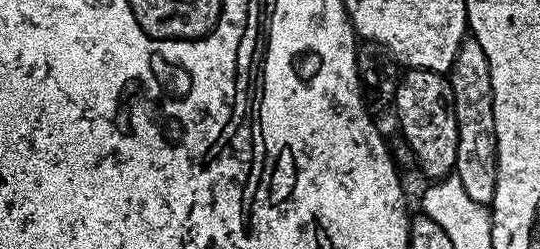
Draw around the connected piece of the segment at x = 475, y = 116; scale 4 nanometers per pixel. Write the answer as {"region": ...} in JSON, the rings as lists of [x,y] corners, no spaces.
{"region":[[[466,38],[455,54],[447,79],[453,95],[455,126],[457,127],[457,167],[455,175],[463,182],[463,190],[477,204],[492,205],[497,181],[497,139],[495,138],[495,110],[491,90],[491,66],[483,46]]]}

